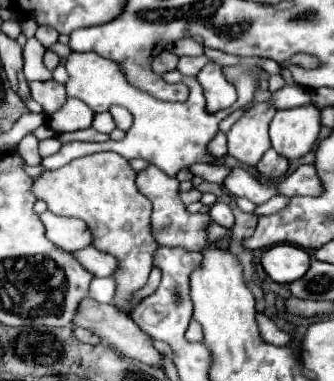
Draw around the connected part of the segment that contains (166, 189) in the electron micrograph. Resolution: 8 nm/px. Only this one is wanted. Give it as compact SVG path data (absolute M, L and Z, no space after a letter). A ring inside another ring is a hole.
M156 165L146 167L144 171L138 173L136 177L138 189L152 201L152 235L158 245L174 245L190 251L202 251L208 245L208 225L210 225L210 215L208 213L198 213L192 215L186 211L186 207L178 199L178 181L176 177L168 177L162 173Z

